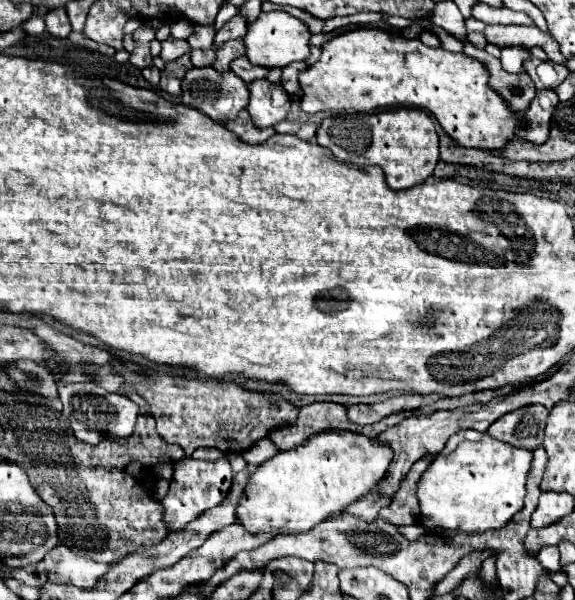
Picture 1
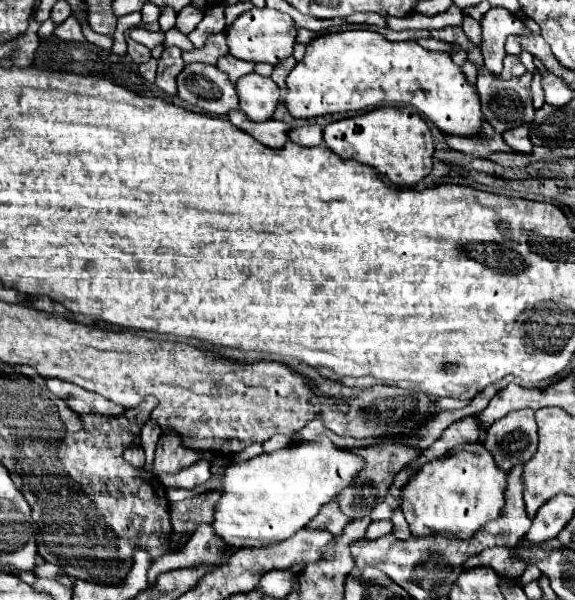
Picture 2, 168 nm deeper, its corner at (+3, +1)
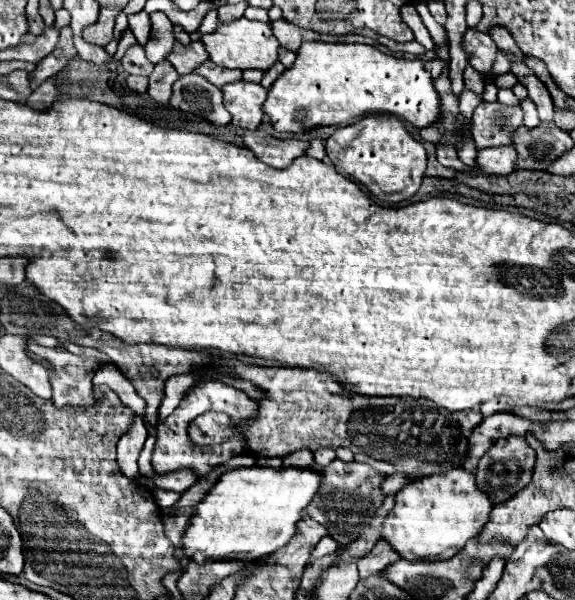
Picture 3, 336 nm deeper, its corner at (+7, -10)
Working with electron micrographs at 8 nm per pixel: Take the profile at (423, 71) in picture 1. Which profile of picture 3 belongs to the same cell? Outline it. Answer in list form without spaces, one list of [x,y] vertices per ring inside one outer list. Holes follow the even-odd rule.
[[[305,42],[291,70],[271,86],[265,114],[277,132],[303,132],[315,126],[347,126],[369,114],[393,114],[417,128],[433,126],[441,116],[441,96],[421,60],[405,60],[357,43]]]

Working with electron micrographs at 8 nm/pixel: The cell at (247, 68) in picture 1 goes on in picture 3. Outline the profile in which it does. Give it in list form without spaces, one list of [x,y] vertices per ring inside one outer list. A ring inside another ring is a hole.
[[[205,62],[201,64],[201,68],[197,68],[197,74],[205,76],[211,84],[215,84],[217,88],[223,88],[225,84],[237,82],[241,80],[241,70],[229,70],[229,68],[221,68],[213,62]]]

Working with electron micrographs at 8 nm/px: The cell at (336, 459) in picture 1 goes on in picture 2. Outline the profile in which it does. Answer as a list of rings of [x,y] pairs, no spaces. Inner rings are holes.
[[[327,437],[231,463],[225,469],[223,493],[215,505],[213,533],[233,549],[285,541],[303,529],[319,513],[323,503],[333,501],[333,497],[353,485],[353,479],[363,467],[361,457],[335,447]]]

